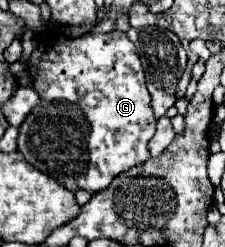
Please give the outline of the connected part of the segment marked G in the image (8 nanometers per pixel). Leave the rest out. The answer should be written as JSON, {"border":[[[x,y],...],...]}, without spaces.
{"border":[[[114,30],[110,34],[84,34],[78,38],[38,38],[28,60],[28,70],[34,80],[34,90],[40,96],[40,104],[18,128],[18,150],[40,172],[56,178],[72,192],[102,192],[118,174],[150,160],[148,142],[156,132],[154,114],[140,56],[126,34],[118,34],[118,30]]]}

